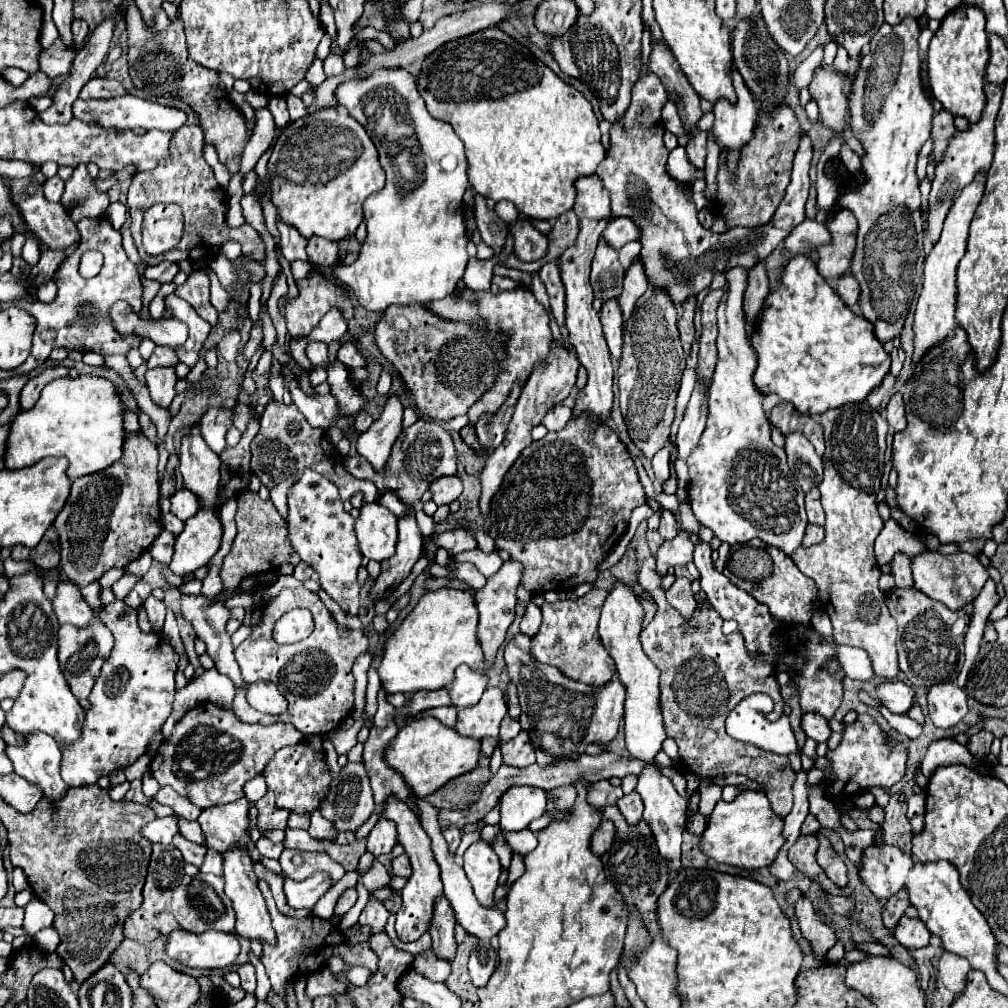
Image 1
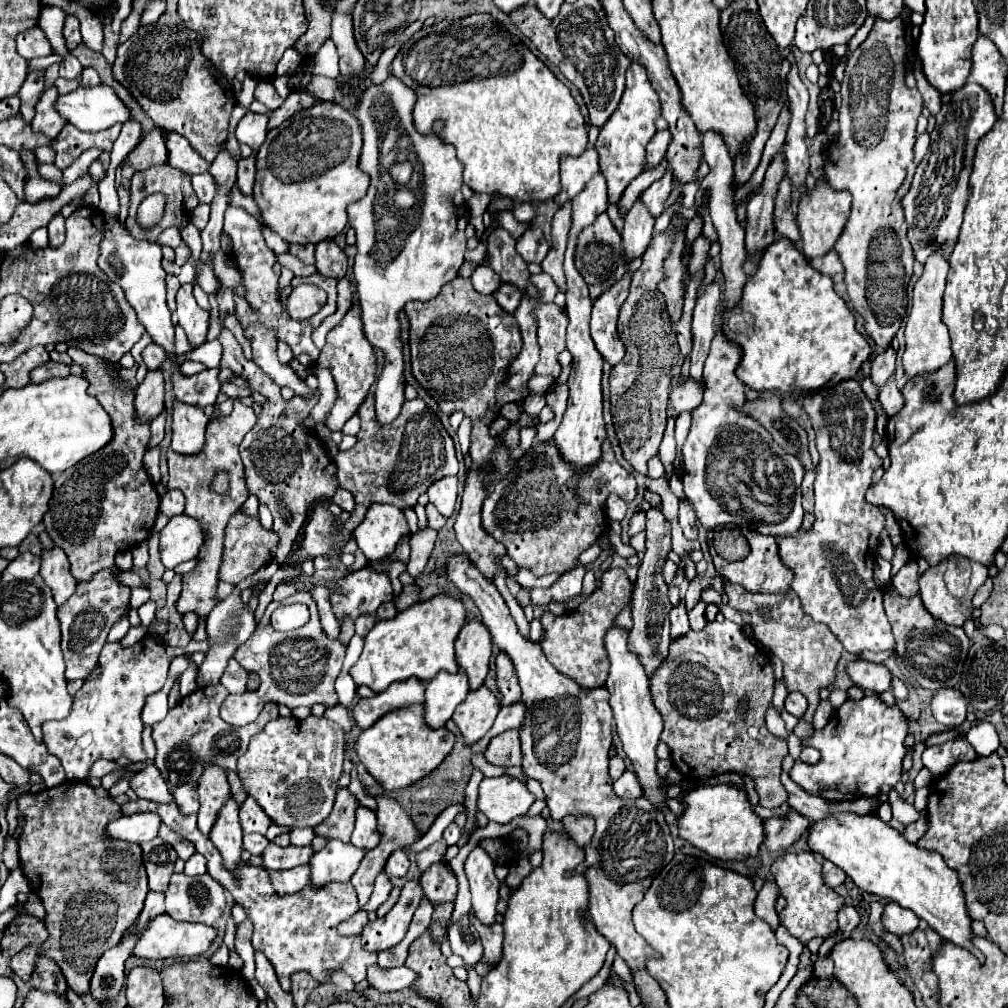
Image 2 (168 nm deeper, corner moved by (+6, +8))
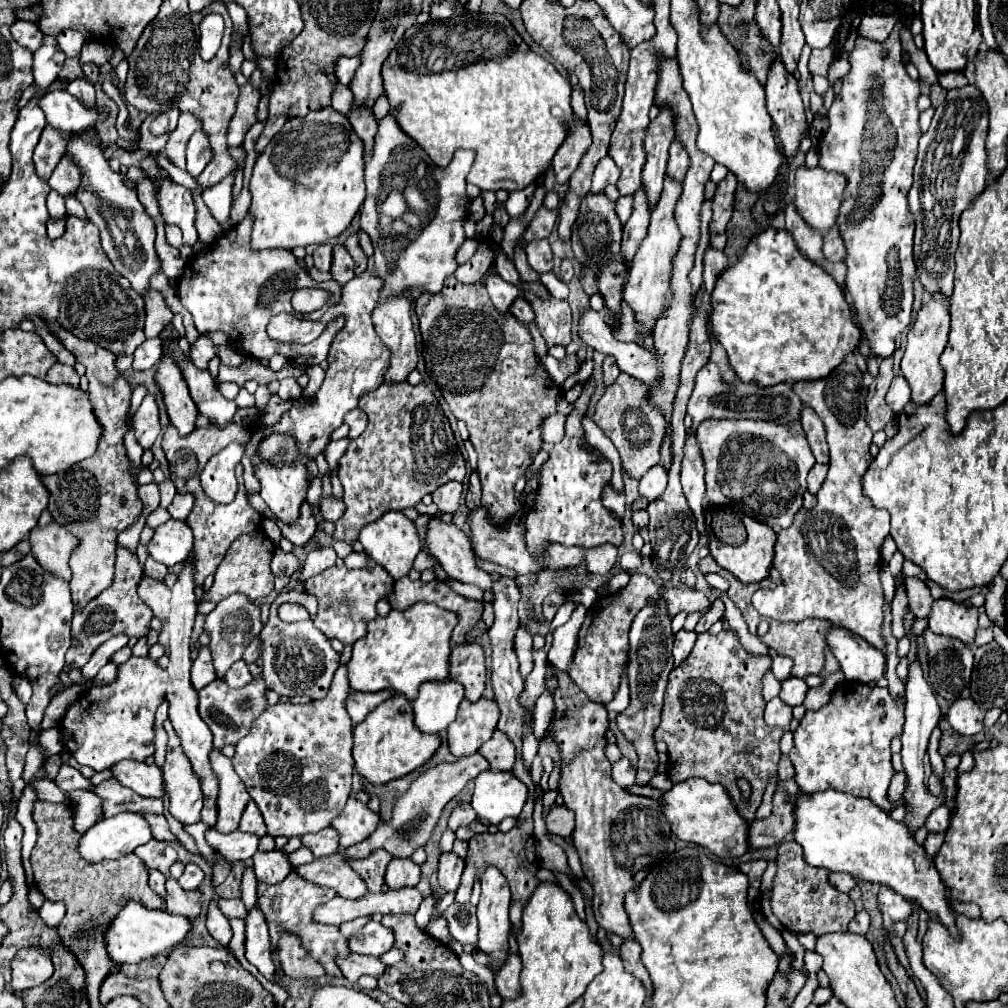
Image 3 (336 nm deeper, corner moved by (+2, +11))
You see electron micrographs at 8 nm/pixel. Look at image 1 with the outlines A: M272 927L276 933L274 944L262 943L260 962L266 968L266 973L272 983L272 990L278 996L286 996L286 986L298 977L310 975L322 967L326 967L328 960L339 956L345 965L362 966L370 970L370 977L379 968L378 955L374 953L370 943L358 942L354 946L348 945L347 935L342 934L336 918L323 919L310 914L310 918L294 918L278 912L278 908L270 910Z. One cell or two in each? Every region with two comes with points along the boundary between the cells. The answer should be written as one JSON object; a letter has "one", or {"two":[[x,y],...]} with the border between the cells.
{"A":"one"}

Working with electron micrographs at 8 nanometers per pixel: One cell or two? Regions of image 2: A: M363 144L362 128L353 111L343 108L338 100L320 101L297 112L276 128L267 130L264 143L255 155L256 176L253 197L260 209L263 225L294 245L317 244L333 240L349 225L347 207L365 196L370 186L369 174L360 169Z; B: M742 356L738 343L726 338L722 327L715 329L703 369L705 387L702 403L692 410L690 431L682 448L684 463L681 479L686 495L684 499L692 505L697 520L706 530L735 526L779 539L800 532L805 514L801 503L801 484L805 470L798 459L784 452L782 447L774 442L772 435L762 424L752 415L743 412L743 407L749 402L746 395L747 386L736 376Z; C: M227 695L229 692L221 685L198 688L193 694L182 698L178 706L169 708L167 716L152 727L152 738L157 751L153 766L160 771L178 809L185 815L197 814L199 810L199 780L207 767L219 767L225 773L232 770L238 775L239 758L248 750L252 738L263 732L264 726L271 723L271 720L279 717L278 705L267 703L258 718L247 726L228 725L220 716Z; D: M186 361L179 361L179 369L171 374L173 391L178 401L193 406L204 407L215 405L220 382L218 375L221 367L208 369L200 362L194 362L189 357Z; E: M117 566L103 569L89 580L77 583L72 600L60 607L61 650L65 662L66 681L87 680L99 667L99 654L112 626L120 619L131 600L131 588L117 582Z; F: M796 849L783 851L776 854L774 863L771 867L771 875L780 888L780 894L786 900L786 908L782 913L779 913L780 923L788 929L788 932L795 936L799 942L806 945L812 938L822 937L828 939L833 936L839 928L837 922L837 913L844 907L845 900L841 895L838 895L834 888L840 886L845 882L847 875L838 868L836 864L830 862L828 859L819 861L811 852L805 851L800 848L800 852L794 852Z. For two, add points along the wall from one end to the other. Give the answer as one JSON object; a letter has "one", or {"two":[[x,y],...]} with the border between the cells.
{"A":"one","B":"one","C":"one","D":{"two":[[207,369],[193,374],[184,374],[178,370]]},"E":"one","F":{"two":[[821,861],[823,881],[833,889]]}}

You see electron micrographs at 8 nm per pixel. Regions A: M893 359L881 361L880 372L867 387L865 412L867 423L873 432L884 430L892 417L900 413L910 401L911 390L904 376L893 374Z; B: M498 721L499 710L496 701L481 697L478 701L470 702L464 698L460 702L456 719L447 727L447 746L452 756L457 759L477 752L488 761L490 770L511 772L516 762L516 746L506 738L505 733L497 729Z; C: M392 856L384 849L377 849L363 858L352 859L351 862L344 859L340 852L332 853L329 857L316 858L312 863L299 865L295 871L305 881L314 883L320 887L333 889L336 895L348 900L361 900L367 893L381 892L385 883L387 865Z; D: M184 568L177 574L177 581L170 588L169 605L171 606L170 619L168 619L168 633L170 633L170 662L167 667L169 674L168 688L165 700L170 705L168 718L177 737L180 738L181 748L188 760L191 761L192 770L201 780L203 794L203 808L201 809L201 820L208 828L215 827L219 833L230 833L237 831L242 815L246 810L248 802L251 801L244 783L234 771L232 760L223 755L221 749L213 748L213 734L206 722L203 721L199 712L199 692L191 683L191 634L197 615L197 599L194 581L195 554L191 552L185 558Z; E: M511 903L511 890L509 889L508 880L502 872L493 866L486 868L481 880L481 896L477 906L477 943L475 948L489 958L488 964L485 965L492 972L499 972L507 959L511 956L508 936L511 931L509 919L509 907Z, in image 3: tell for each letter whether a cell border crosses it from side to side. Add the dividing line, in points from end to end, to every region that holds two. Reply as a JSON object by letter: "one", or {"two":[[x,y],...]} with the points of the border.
{"A":{"two":[[894,375],[885,392],[884,400],[895,414]]},"B":{"two":[[496,728],[487,740],[477,752]]},"C":{"two":[[349,862],[362,878],[369,891]]},"D":{"two":[[213,748],[208,754],[208,763],[218,786],[215,826]]},"E":"one"}

